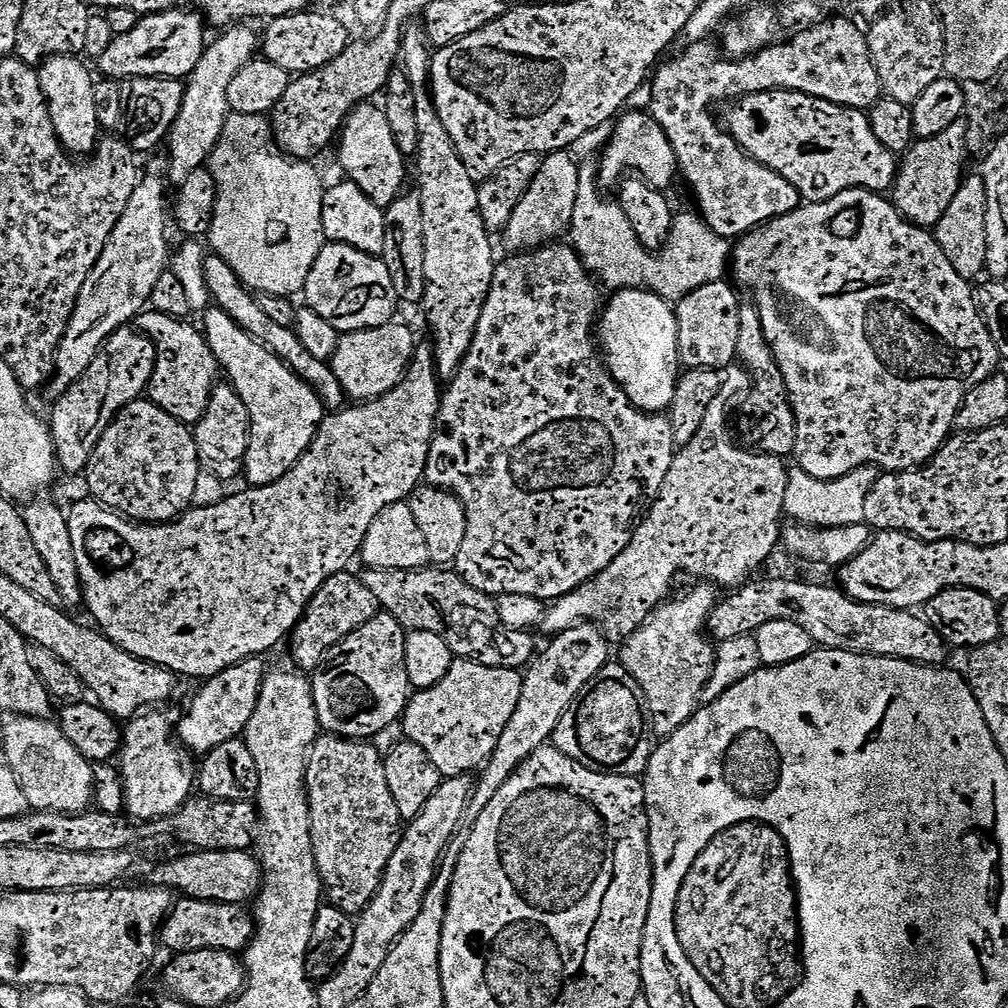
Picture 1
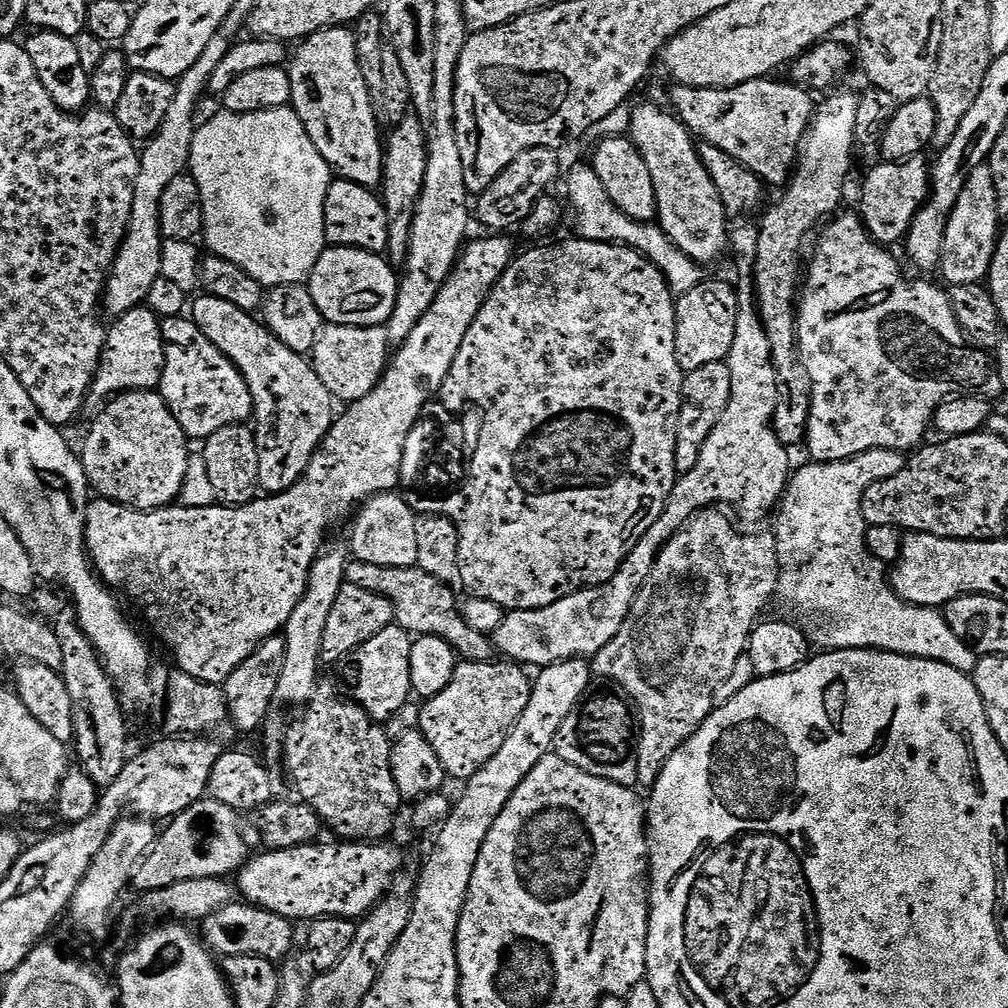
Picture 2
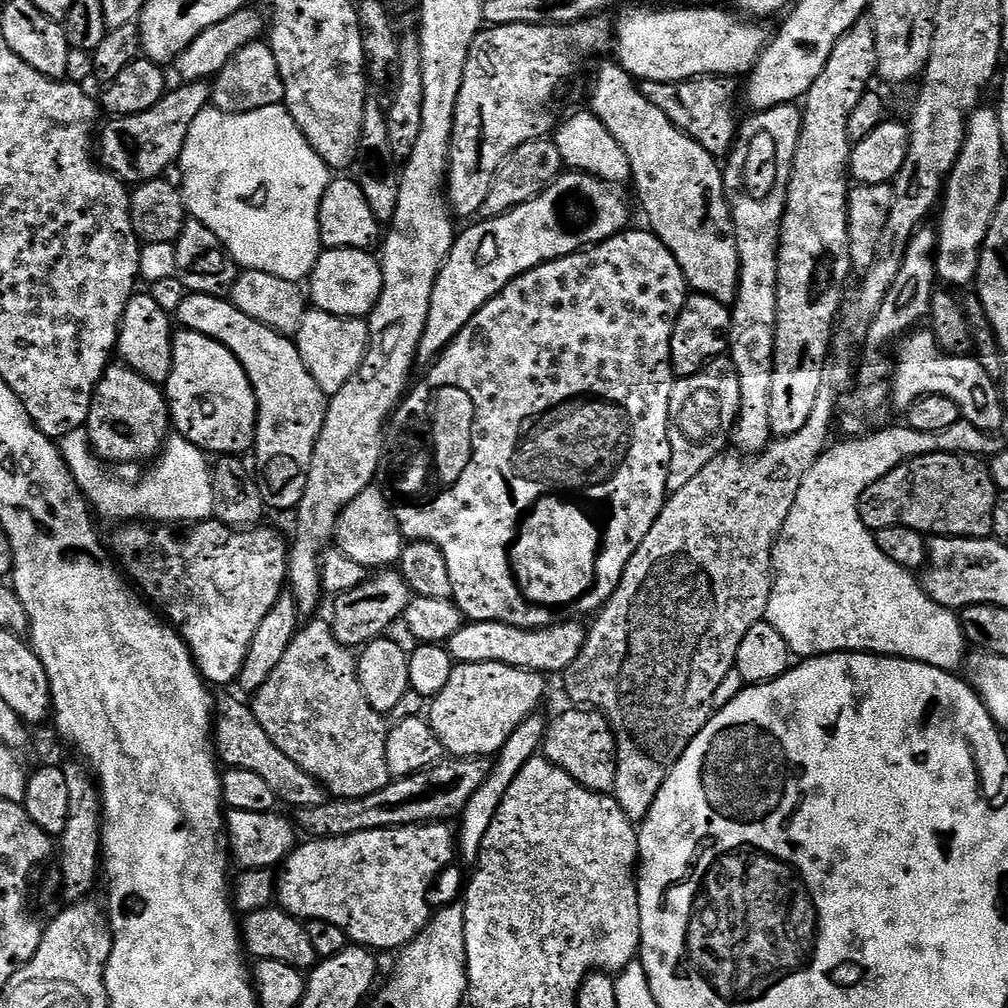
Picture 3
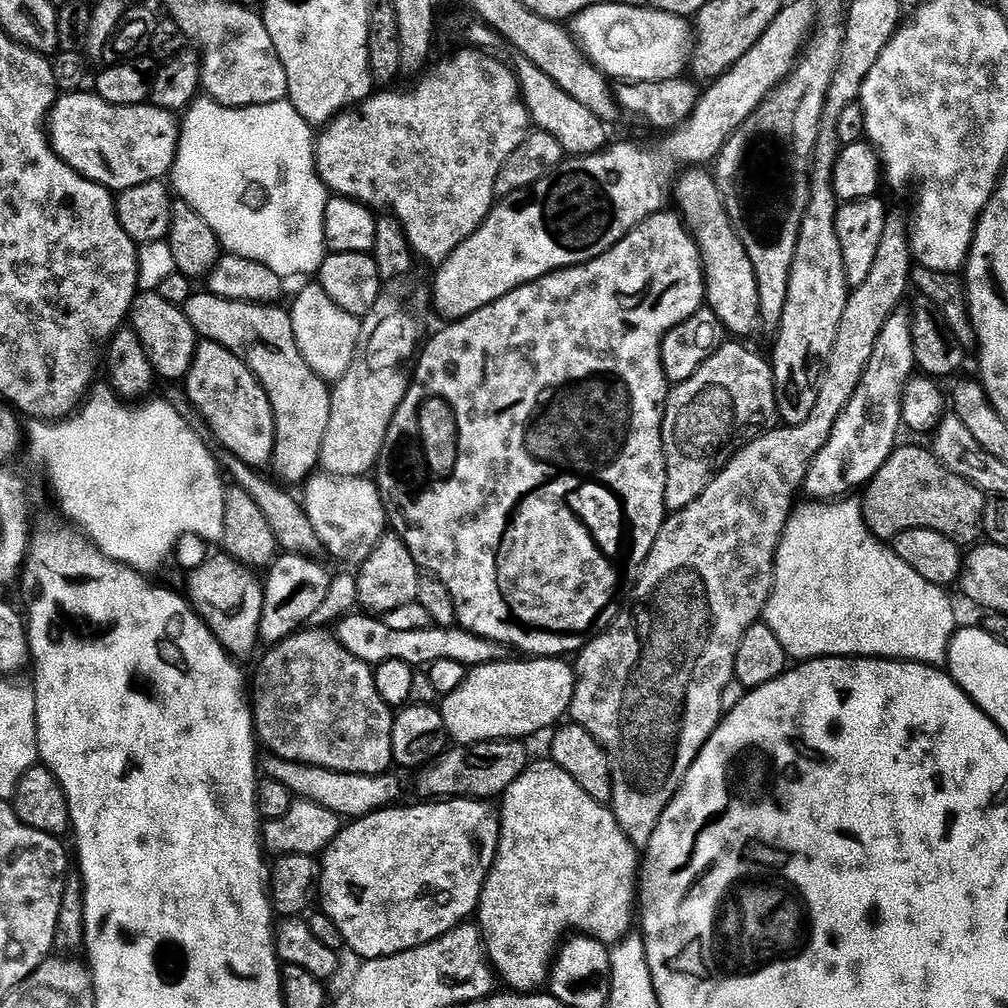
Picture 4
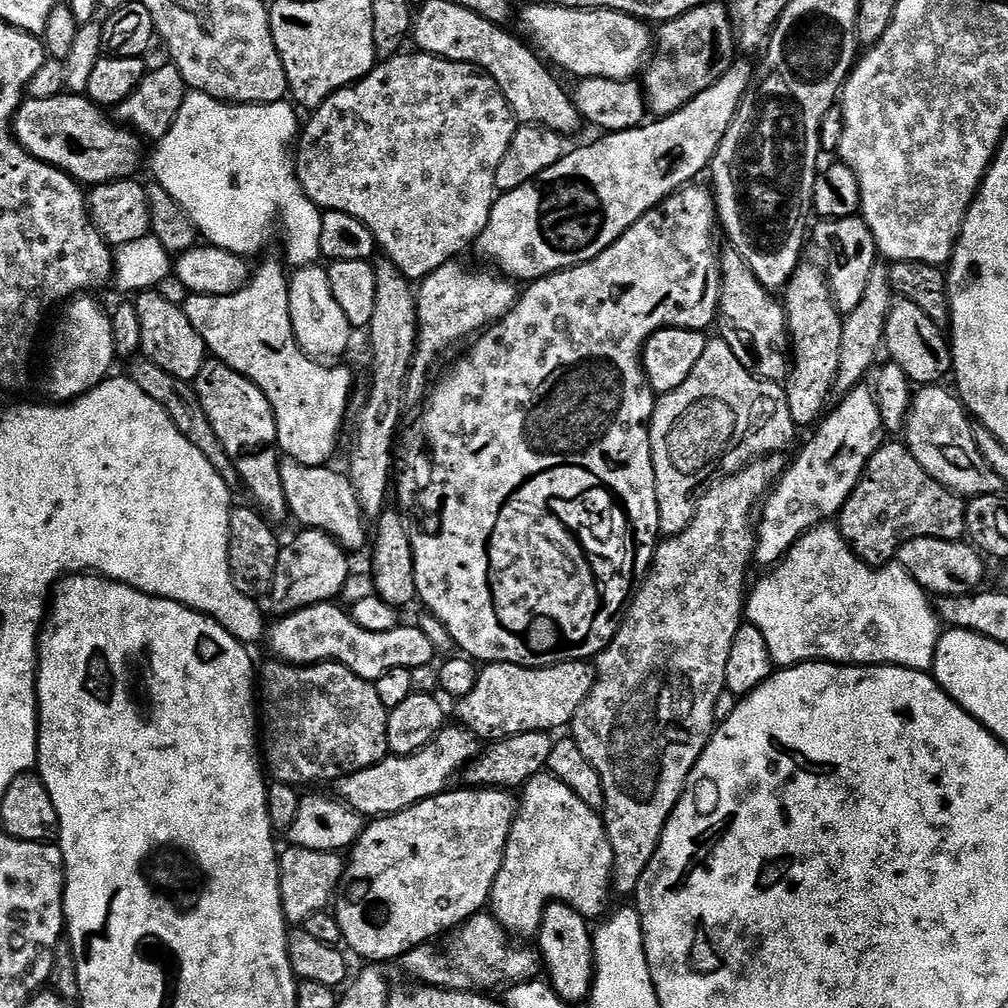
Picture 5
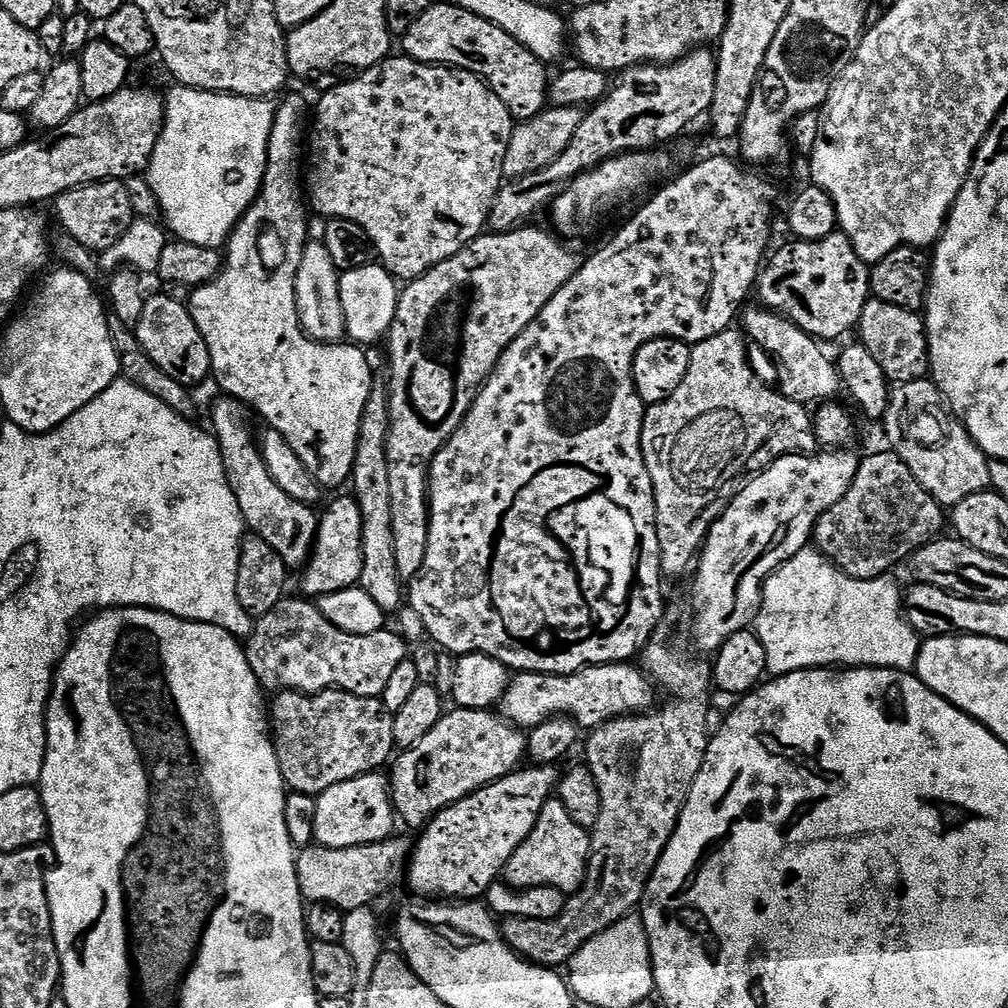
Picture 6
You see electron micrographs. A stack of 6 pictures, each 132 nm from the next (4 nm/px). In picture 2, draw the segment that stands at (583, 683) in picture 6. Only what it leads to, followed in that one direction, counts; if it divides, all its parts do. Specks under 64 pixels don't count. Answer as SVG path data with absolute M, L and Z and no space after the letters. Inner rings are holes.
M460 662L446 688L423 701L418 730L434 746L438 762L442 762L451 779L453 776L459 782L467 782L498 754L532 693L530 676L524 672L527 671L515 662Z

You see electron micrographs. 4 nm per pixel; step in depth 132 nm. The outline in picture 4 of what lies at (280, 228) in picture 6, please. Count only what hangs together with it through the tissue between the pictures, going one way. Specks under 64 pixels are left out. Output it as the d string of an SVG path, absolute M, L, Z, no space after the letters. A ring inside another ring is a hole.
M207 290L183 301L182 307L197 337L226 346L256 375L257 382L266 390L276 423L271 475L284 486L303 485L320 462L322 438L330 422L332 393L323 378L306 366L294 342L291 315L280 306L227 300Z

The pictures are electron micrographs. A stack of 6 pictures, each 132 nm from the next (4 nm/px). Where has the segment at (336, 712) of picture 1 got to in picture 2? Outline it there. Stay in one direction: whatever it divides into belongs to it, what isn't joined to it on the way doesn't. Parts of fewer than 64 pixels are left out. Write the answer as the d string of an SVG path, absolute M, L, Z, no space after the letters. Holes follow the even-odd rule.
M397 623L386 626L386 630L374 634L368 642L358 646L346 658L344 676L352 687L351 699L363 708L366 715L377 722L385 722L395 712L400 712L413 695L410 682L410 650L413 637Z

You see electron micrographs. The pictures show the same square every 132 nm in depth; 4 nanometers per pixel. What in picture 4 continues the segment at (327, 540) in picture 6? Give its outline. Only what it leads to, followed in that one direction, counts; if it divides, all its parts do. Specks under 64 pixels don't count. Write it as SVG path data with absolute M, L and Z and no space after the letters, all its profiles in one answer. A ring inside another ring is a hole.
M280 554L273 559L267 569L268 577L265 575L262 580L264 601L260 619L259 643L261 645L277 644L295 632L301 631L311 621L308 619L323 606L332 580L328 577L327 570L318 563L320 562L311 556L291 554Z

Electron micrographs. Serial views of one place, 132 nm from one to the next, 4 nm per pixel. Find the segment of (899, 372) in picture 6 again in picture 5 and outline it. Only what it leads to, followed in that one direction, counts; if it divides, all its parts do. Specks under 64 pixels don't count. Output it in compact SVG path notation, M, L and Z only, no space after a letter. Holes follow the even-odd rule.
M893 299L884 330L883 347L888 348L891 363L902 366L908 379L916 386L936 386L944 375L952 372L952 345L945 329L934 326L918 306L909 300Z

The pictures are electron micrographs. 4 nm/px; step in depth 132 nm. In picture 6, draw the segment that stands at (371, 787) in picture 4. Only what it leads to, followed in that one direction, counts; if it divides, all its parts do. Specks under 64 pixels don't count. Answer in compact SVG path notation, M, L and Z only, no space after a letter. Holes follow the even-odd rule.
M453 709L445 711L430 734L414 742L412 748L403 749L390 764L392 807L397 817L415 830L423 829L446 806L517 771L528 751L527 735L495 711Z

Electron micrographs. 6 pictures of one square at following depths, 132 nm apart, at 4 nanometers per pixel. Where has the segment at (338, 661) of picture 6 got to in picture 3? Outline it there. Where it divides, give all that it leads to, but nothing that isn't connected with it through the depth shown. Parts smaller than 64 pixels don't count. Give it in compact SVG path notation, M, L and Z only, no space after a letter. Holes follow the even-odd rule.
M567 620L565 624L555 624L549 628L519 628L502 622L465 622L446 642L446 647L456 664L477 664L478 662L498 662L515 668L525 668L531 672L563 674L578 658L582 646L588 638L588 628L583 623Z

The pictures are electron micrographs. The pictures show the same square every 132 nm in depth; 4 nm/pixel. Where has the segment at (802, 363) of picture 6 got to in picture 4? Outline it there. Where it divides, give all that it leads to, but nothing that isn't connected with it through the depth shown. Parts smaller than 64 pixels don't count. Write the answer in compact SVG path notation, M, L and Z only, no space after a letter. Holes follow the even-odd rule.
M696 166L684 170L680 181L676 184L676 206L680 220L688 229L692 241L700 251L700 267L704 273L704 295L707 307L724 324L733 337L744 338L760 321L758 306L757 282L754 278L754 262L750 262L750 254L746 254L746 246L742 246L742 238L734 230L732 220L724 205L722 194L716 185L716 177L711 171Z

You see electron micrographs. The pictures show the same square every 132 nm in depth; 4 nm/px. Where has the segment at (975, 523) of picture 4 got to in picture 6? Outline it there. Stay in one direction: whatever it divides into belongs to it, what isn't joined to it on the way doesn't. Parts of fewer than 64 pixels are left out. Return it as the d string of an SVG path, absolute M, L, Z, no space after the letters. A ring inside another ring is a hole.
M883 451L861 459L850 490L818 518L814 533L815 547L822 555L859 580L889 575L895 564L905 563L917 548L946 528L942 505L910 474L910 466L896 452Z

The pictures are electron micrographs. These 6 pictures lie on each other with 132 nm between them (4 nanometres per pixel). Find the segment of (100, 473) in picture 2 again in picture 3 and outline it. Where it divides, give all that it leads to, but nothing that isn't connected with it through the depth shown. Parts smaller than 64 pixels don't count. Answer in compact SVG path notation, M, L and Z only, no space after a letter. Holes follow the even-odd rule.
M123 362L109 363L108 369L104 371L102 378L96 383L86 431L88 440L92 443L92 449L96 451L96 457L109 466L136 464L139 460L155 461L170 435L168 401L161 385L151 384L146 378L142 378L142 374L138 374Z

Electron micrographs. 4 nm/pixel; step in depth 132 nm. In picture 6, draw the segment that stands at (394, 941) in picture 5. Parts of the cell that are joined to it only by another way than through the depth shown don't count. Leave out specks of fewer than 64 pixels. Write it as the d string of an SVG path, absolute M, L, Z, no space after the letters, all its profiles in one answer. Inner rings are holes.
M550 764L524 766L446 806L446 810L439 812L429 824L424 825L419 833L420 841L415 841L410 853L406 873L408 872L409 886L416 891L413 893L420 898L455 898L460 902L472 902L483 897L489 886L501 879L504 867L508 865L518 846L522 846L530 830L534 830L538 814L542 814L542 806L546 806L546 802L557 791L561 775L561 769Z

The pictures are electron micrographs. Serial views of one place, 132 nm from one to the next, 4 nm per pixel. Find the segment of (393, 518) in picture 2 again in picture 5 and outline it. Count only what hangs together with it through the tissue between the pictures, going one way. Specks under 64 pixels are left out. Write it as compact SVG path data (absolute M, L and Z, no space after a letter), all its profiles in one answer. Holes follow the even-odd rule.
M284 458L280 461L280 473L282 490L293 521L296 519L305 529L316 528L330 534L349 554L355 554L364 543L364 547L369 543L370 528L364 511L360 509L358 494L354 494L352 481L343 471L335 472L332 466L311 468Z

